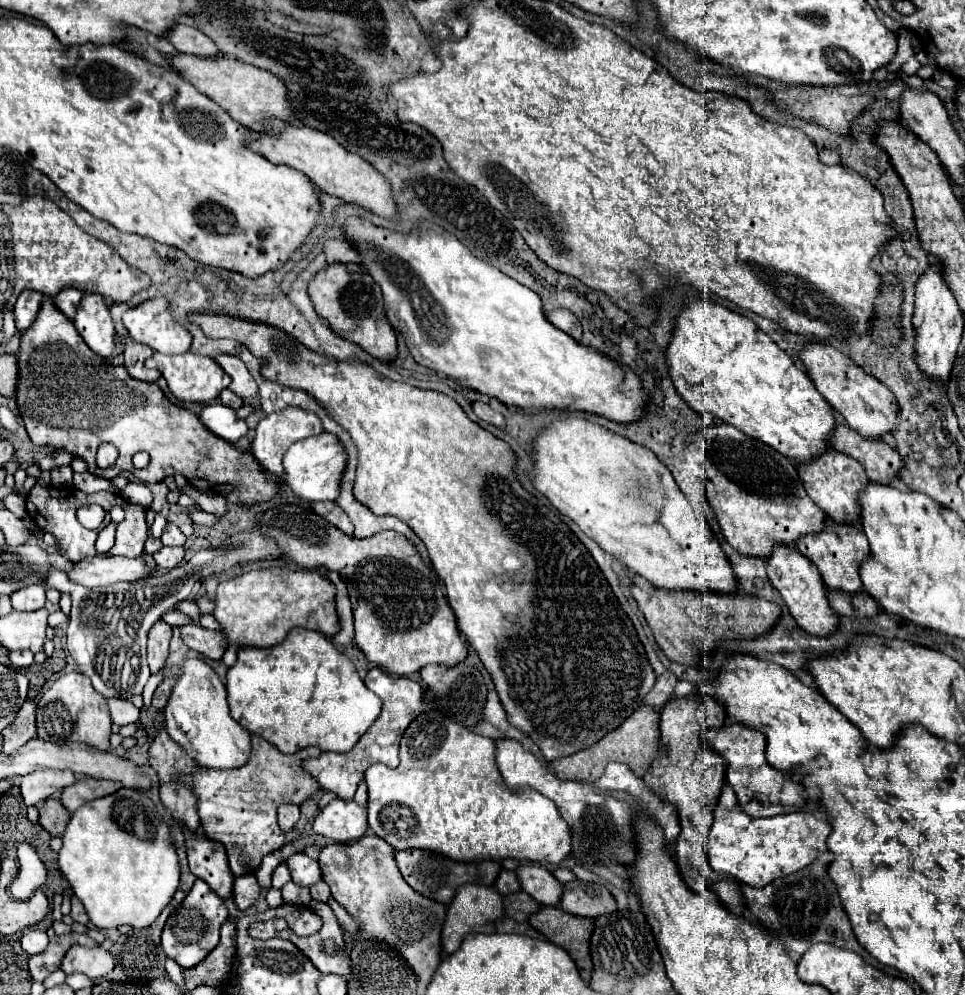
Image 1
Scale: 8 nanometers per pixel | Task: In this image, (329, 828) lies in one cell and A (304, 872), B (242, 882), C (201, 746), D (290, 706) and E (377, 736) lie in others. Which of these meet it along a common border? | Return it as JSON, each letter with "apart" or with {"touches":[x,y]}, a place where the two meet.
{"A":"apart","B":"apart","C":"apart","D":"apart","E":{"touches":[354,794]}}

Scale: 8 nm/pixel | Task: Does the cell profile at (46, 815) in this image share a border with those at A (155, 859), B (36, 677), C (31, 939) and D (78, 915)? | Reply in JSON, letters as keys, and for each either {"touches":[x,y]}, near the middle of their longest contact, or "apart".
{"A":{"touches":[66,825]},"B":"apart","C":"apart","D":"apart"}

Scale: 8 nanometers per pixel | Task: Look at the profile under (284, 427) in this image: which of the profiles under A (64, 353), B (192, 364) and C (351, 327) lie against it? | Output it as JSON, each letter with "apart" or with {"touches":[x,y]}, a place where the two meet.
{"A":{"touches":[262,466]},"B":"apart","C":"apart"}

